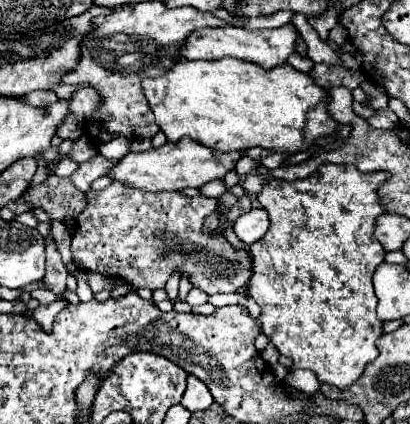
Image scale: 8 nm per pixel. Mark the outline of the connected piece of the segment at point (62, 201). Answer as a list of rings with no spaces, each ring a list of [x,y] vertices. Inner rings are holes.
[[[48,175],[44,183],[38,187],[30,187],[24,191],[22,199],[30,205],[30,209],[42,209],[50,219],[74,219],[86,207],[84,193],[78,191],[68,177]]]

